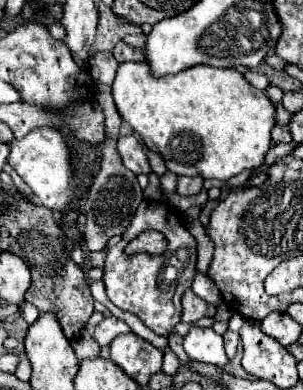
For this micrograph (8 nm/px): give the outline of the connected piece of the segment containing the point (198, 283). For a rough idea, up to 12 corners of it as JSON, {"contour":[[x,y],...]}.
{"contour":[[197,272],[191,290],[209,304],[221,304],[215,282]]}

